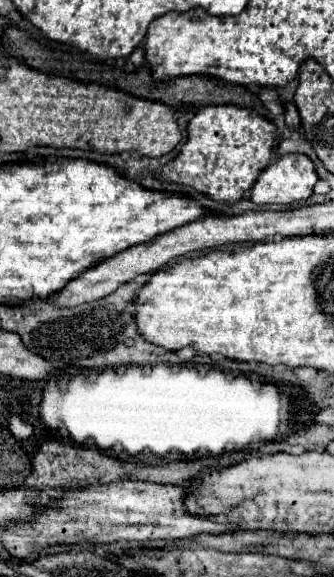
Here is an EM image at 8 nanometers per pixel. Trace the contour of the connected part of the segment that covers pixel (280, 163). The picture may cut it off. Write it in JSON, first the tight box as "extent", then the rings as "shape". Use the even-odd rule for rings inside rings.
{"extent":[250,154,318,206],"shape":[[[288,154],[278,158],[260,174],[250,192],[250,202],[256,206],[306,202],[316,182],[318,174],[312,160],[302,154]]]}

